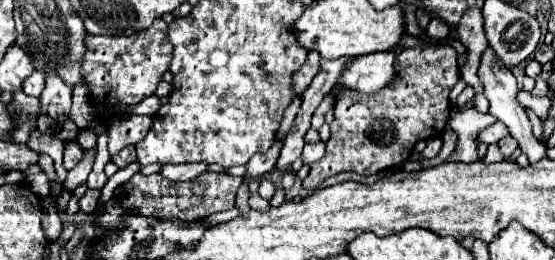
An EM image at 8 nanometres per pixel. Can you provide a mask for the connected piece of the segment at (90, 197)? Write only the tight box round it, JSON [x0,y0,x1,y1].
[78,190,100,212]

